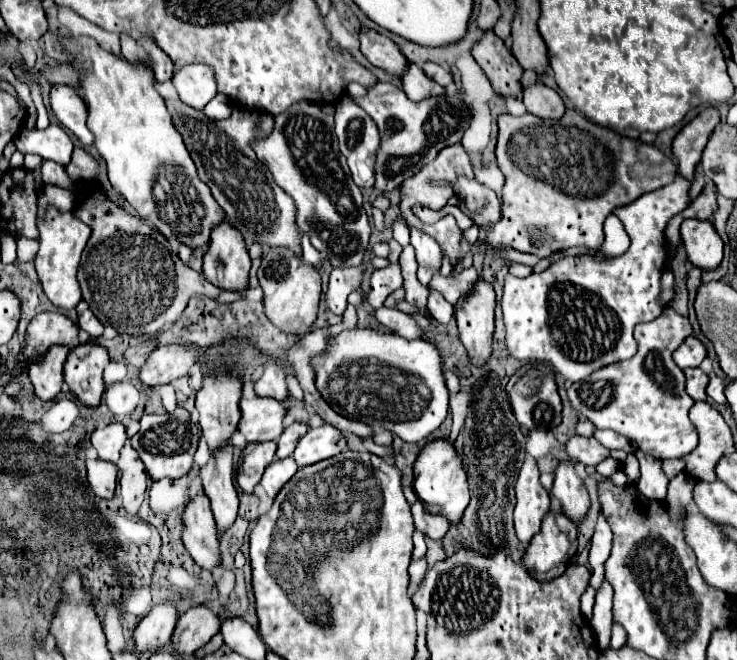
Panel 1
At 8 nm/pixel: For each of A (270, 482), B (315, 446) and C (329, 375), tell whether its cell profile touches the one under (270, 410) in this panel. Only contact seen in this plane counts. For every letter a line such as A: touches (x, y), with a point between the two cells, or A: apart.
A: apart
B: apart
C: apart

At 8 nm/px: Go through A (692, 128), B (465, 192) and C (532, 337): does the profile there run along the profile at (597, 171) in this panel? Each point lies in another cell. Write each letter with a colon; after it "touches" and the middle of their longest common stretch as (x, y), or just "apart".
A: touches (675, 163)
B: touches (501, 211)
C: touches (645, 193)

